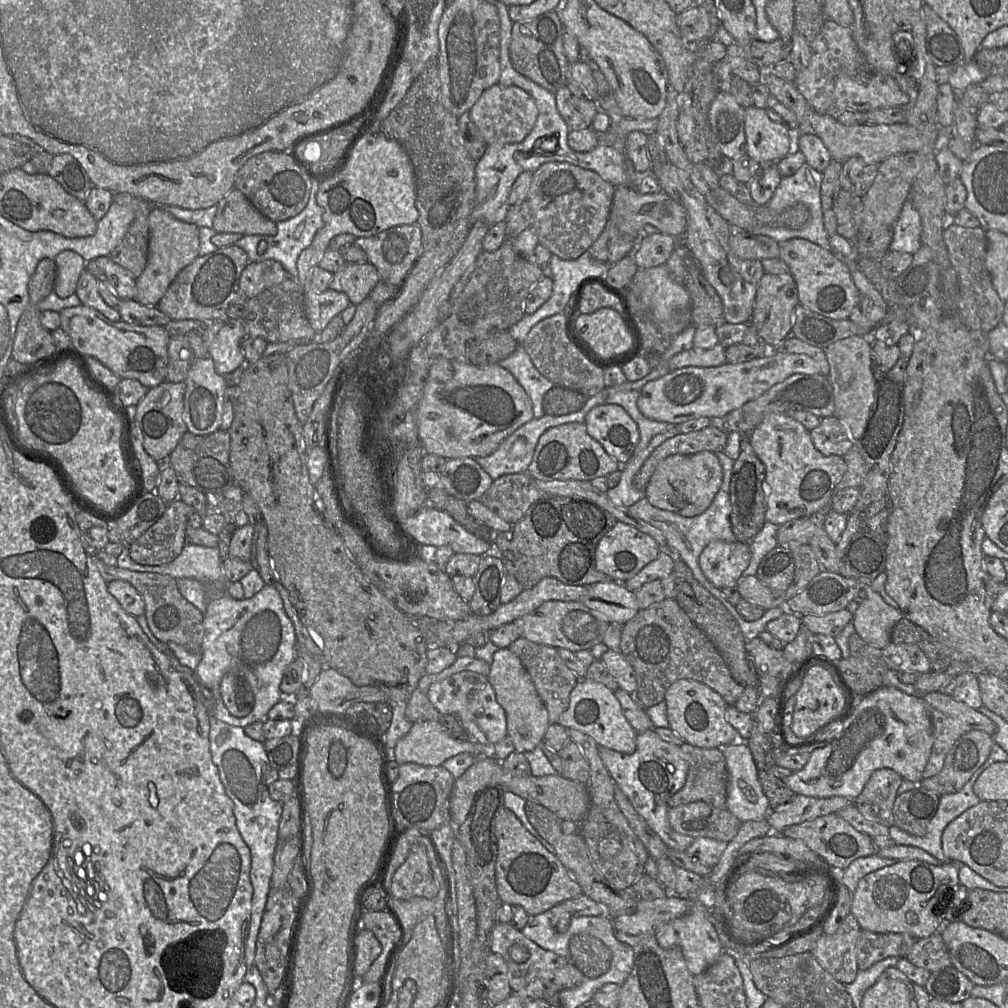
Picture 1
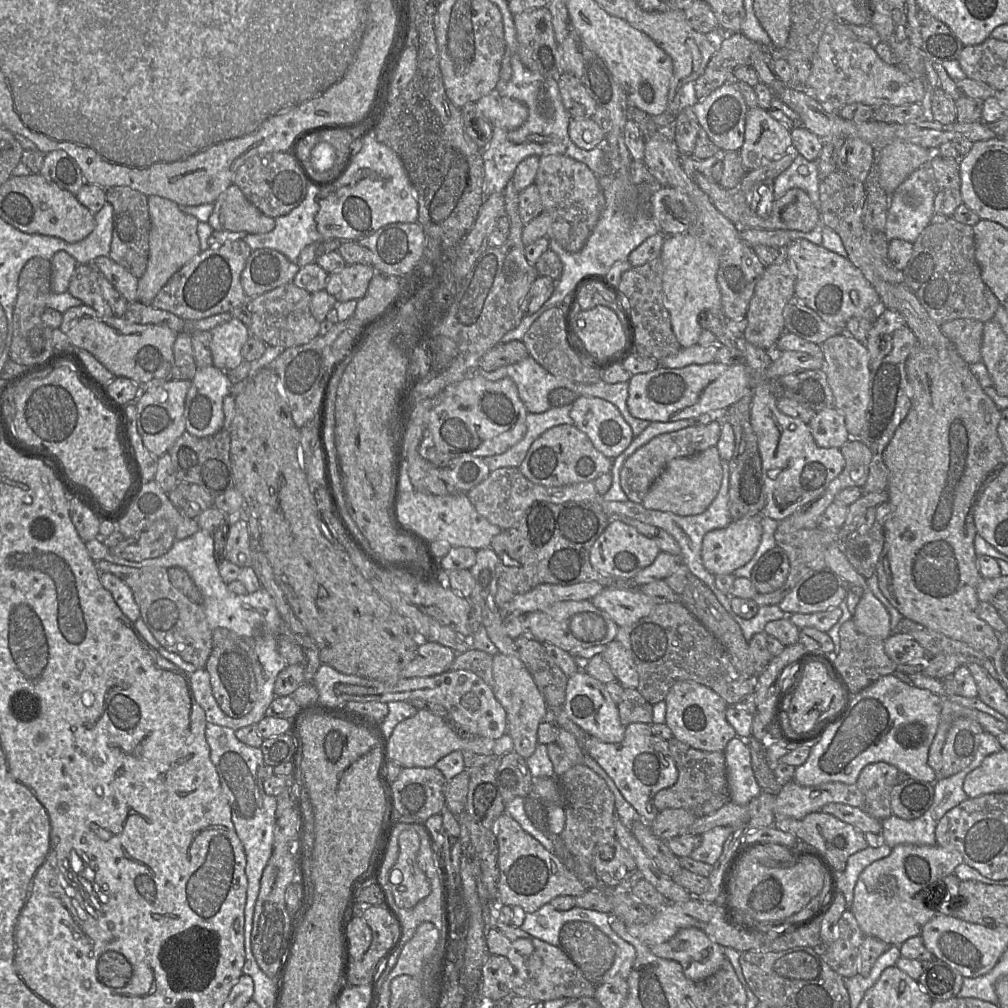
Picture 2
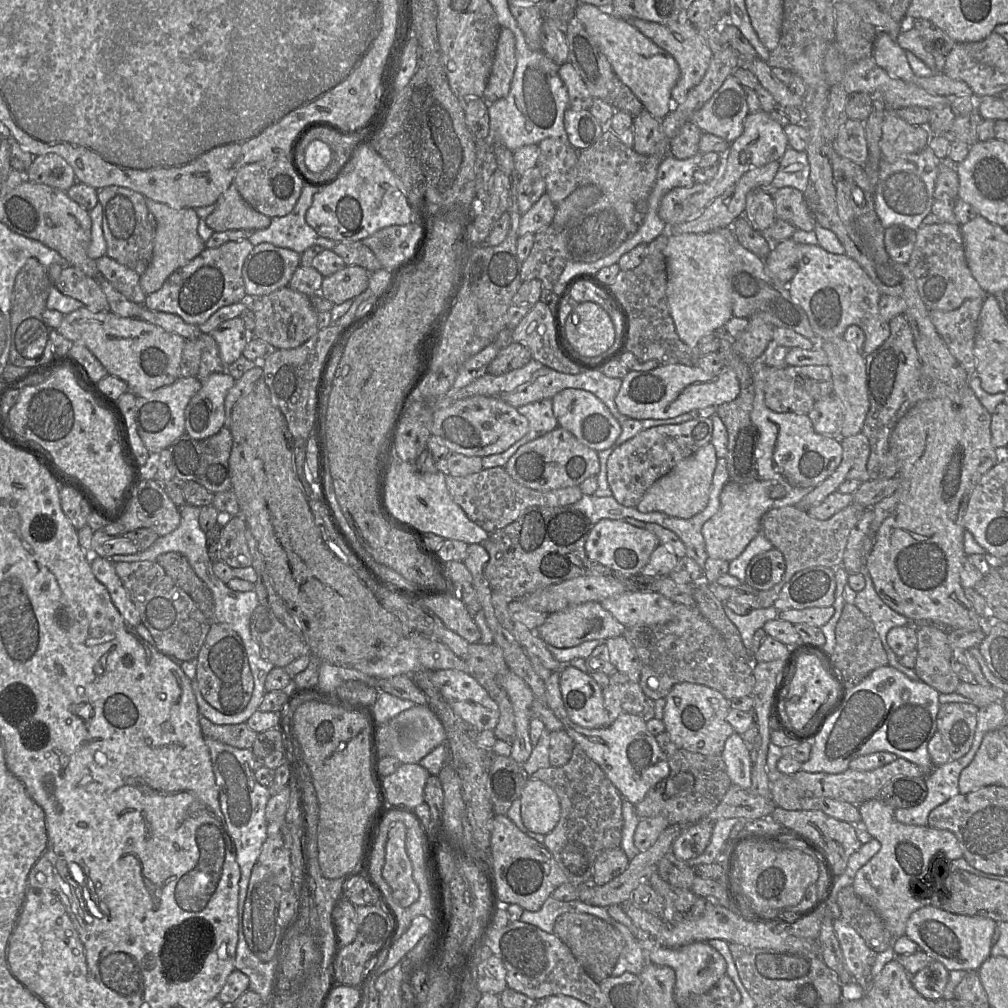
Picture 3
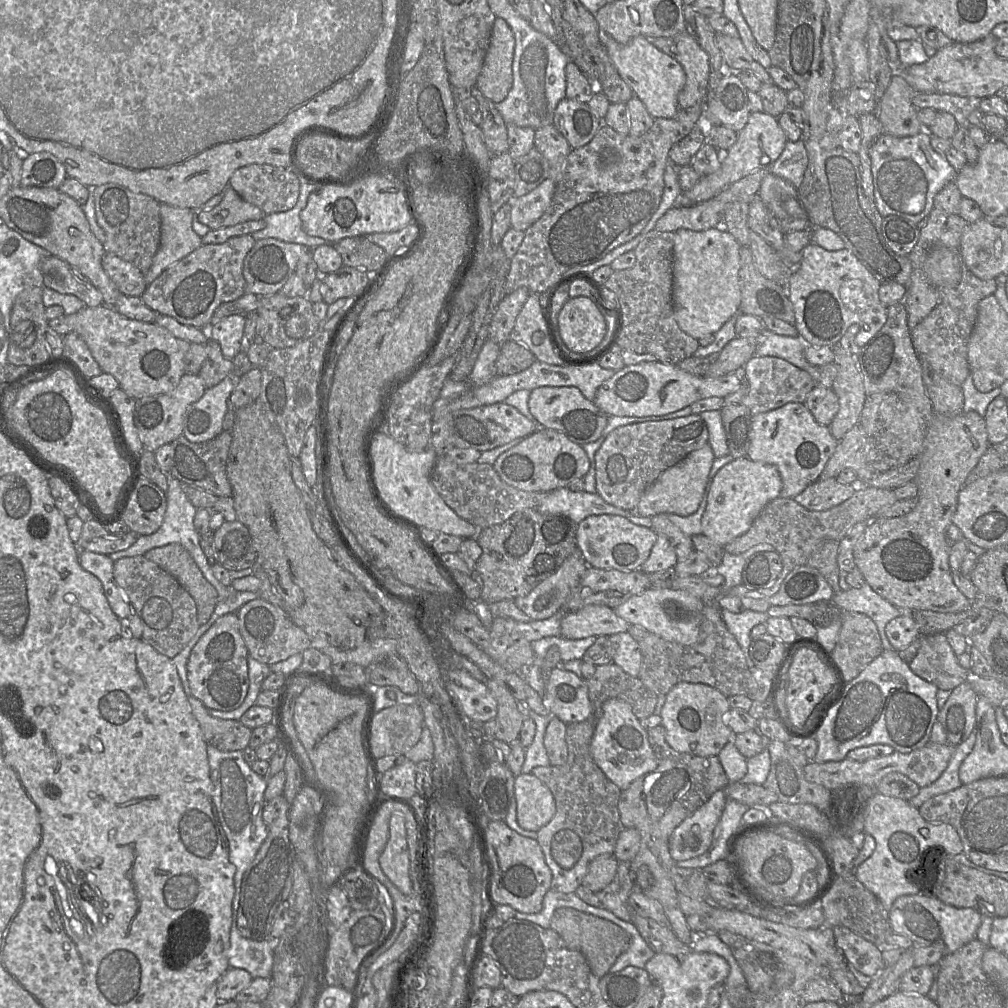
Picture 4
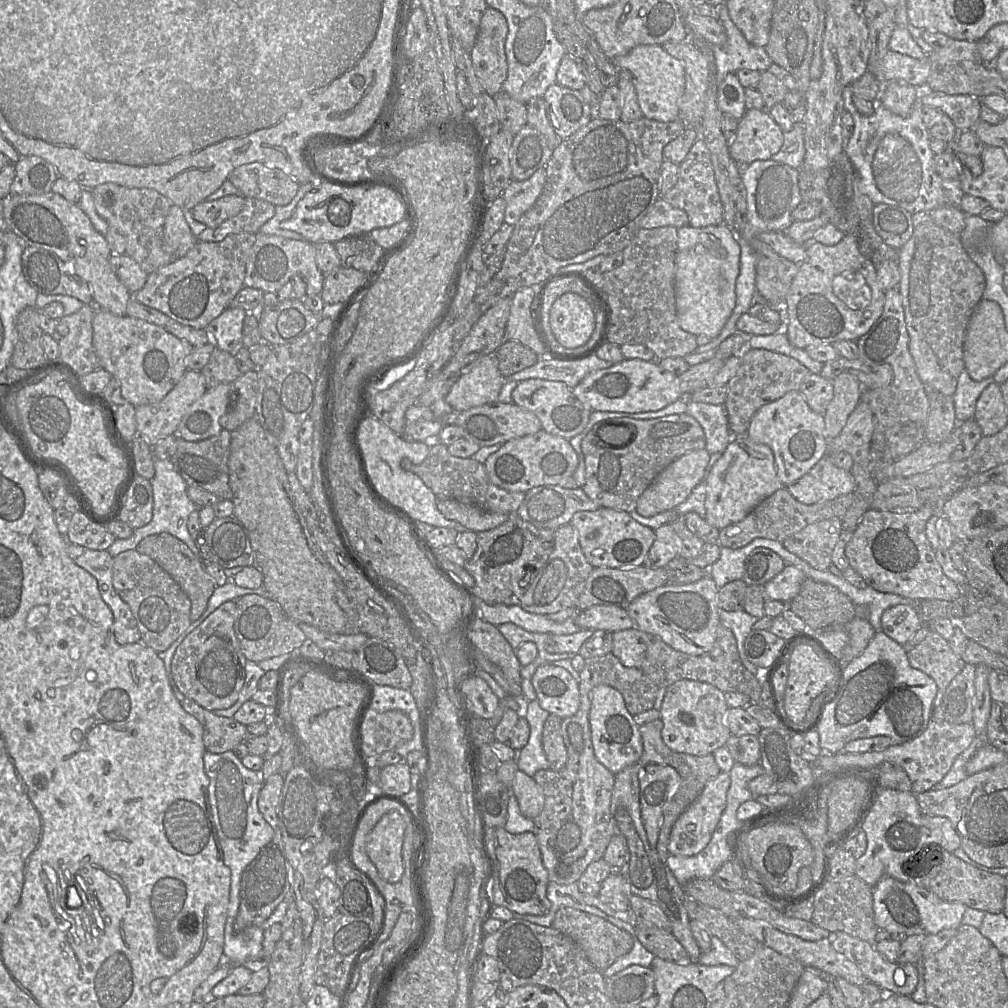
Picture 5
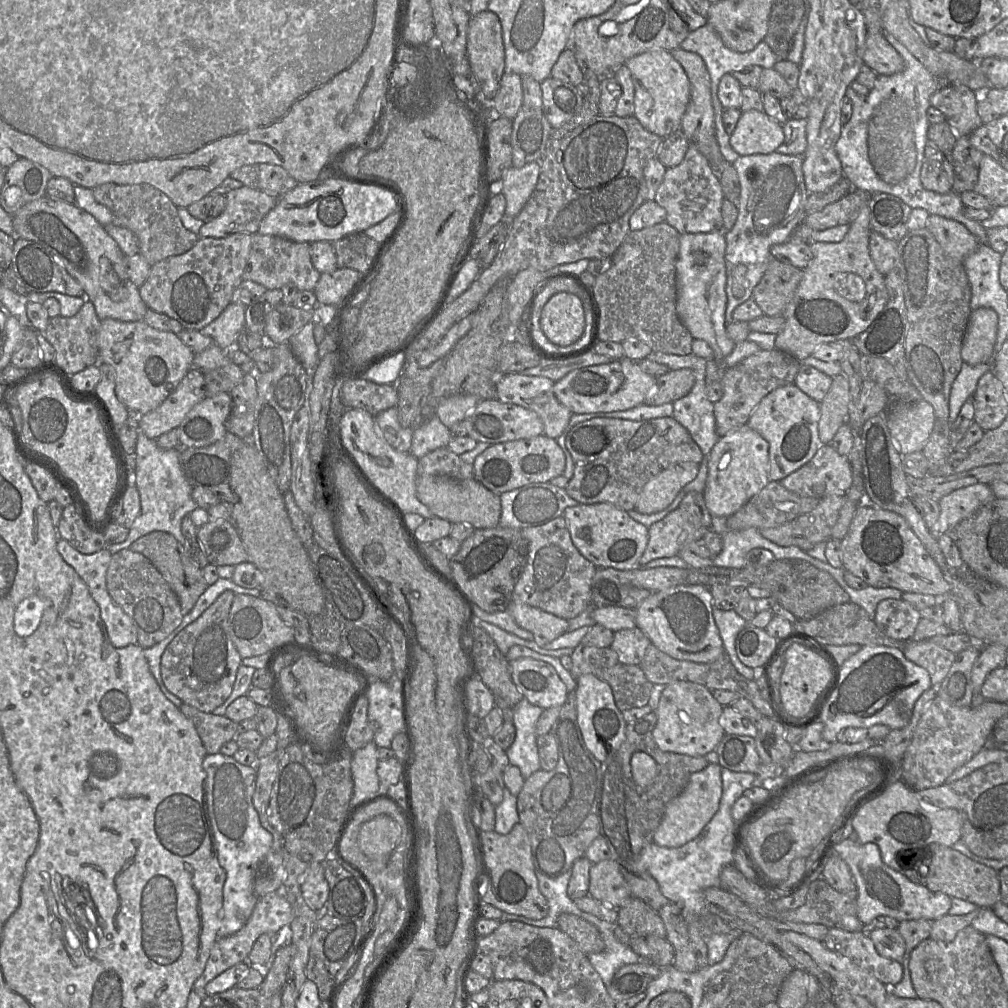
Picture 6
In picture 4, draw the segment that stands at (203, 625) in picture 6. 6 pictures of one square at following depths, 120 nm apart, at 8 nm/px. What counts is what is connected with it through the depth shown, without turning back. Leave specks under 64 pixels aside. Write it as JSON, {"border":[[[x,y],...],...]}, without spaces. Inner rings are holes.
{"border":[[[236,613],[218,618],[199,639],[187,661],[187,678],[191,694],[207,709],[232,711],[243,703],[249,688],[248,650]]]}

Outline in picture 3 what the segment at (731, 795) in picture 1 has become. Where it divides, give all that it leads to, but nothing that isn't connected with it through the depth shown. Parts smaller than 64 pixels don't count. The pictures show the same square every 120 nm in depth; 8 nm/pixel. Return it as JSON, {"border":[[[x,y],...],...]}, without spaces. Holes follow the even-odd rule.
{"border":[[[734,732],[727,738],[721,757],[731,783],[743,789],[750,789],[752,770],[750,749],[740,734]]]}

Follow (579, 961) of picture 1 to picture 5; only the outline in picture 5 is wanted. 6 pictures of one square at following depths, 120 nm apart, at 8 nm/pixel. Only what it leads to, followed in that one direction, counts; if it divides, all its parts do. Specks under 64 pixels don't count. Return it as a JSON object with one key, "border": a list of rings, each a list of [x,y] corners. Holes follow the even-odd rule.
{"border":[[[560,907],[555,912],[551,926],[579,944],[588,960],[601,972],[619,957],[628,953],[633,947],[634,940],[627,931],[618,928],[603,918],[573,907]]]}

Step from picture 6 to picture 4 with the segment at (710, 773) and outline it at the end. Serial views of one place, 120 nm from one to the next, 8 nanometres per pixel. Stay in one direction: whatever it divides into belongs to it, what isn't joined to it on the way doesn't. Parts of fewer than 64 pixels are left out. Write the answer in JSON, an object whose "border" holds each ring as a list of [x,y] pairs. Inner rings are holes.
{"border":[[[725,789],[717,790],[675,828],[669,840],[670,855],[675,862],[700,856],[708,850],[725,805]]]}

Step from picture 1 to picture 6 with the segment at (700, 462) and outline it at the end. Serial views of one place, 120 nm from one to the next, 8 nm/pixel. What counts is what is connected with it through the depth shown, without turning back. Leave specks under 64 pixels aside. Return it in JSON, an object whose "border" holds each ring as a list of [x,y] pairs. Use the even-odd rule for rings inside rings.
{"border":[[[681,462],[651,478],[641,489],[635,510],[652,514],[666,509],[678,493],[698,475],[700,464]]]}

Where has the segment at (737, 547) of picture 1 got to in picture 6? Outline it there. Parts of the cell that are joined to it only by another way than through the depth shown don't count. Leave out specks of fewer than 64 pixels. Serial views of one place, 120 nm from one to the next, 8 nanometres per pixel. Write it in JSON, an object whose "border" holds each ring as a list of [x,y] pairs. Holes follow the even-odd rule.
{"border":[[[747,424],[721,436],[708,455],[708,477],[703,492],[711,516],[730,517],[769,482],[769,444]]]}

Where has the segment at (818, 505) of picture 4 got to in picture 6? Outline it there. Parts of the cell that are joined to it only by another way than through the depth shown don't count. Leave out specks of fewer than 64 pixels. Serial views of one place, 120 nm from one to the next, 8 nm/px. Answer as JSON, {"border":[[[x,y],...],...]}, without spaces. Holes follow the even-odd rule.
{"border":[[[824,444],[808,463],[780,483],[792,492],[818,500],[830,495],[845,495],[852,485],[852,468],[848,456],[840,455],[830,444]]]}

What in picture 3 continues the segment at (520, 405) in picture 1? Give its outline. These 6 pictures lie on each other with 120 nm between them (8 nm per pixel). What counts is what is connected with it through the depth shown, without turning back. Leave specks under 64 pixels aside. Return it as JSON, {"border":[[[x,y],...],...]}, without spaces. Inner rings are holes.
{"border":[[[481,395],[437,408],[431,428],[431,434],[440,438],[452,453],[478,457],[503,453],[528,431],[528,420],[516,408],[498,398]]]}

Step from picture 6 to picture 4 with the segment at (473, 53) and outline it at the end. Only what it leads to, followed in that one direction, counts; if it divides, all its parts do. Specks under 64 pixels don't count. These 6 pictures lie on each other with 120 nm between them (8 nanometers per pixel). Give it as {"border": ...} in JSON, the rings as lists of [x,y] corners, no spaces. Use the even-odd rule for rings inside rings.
{"border":[[[496,17],[490,44],[476,82],[476,87],[494,103],[503,101],[512,87],[514,48],[512,29],[504,19]]]}

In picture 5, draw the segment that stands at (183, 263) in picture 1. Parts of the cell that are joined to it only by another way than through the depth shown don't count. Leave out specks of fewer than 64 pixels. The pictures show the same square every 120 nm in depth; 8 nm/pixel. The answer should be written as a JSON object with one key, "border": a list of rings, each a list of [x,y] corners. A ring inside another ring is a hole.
{"border":[[[172,205],[164,223],[165,251],[175,257],[185,256],[197,242],[188,223],[183,209]]]}

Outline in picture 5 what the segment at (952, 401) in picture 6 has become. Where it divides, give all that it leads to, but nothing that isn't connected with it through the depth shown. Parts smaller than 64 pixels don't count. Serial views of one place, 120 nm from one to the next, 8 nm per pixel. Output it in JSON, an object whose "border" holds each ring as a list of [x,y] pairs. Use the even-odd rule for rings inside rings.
{"border":[[[967,369],[962,371],[958,379],[956,391],[953,395],[955,416],[959,423],[973,419],[976,402],[980,394],[993,382],[993,376],[981,381],[975,381],[970,377]]]}

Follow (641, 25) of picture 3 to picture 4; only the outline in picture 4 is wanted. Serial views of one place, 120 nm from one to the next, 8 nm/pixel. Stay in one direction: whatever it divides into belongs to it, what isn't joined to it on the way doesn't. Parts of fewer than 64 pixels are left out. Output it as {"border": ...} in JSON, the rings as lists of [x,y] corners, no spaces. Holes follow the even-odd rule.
{"border":[[[686,31],[671,37],[646,37],[659,50],[680,63],[686,74],[686,83],[678,95],[679,108],[687,109],[705,104],[708,92],[709,57],[698,42]]]}

